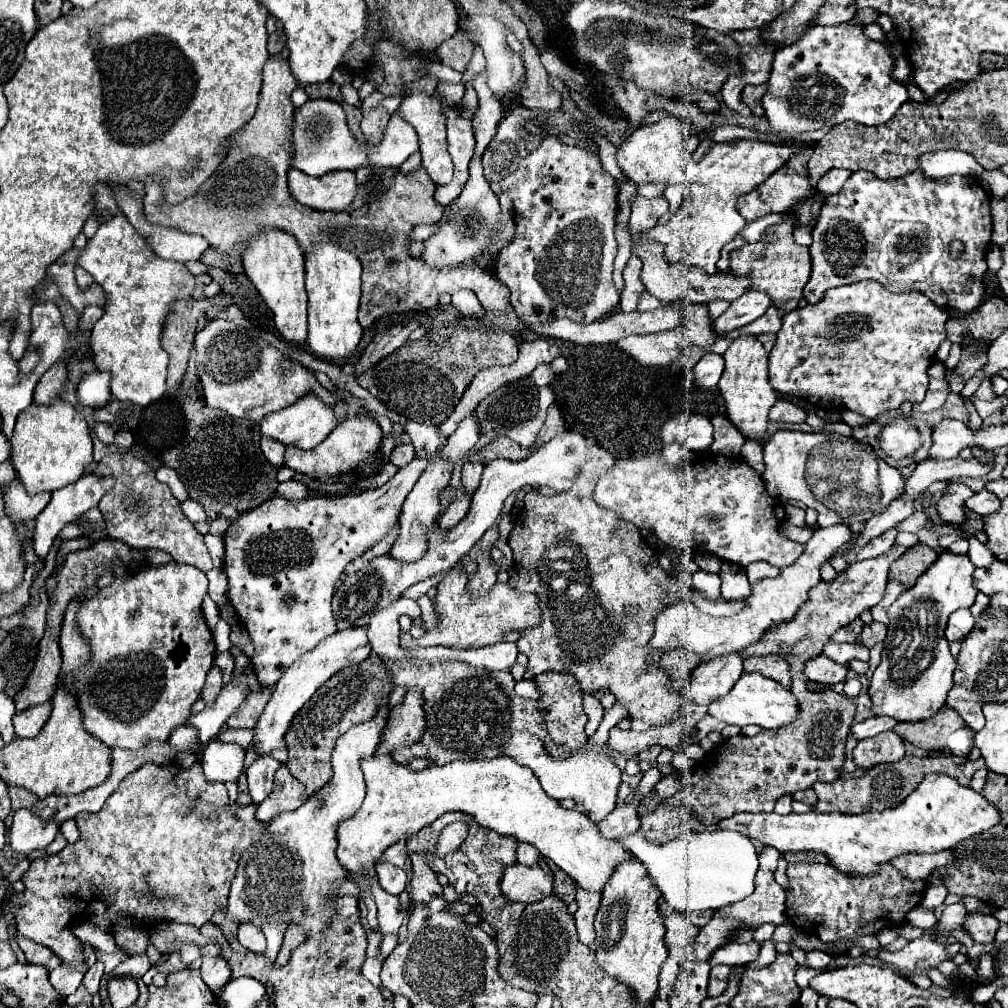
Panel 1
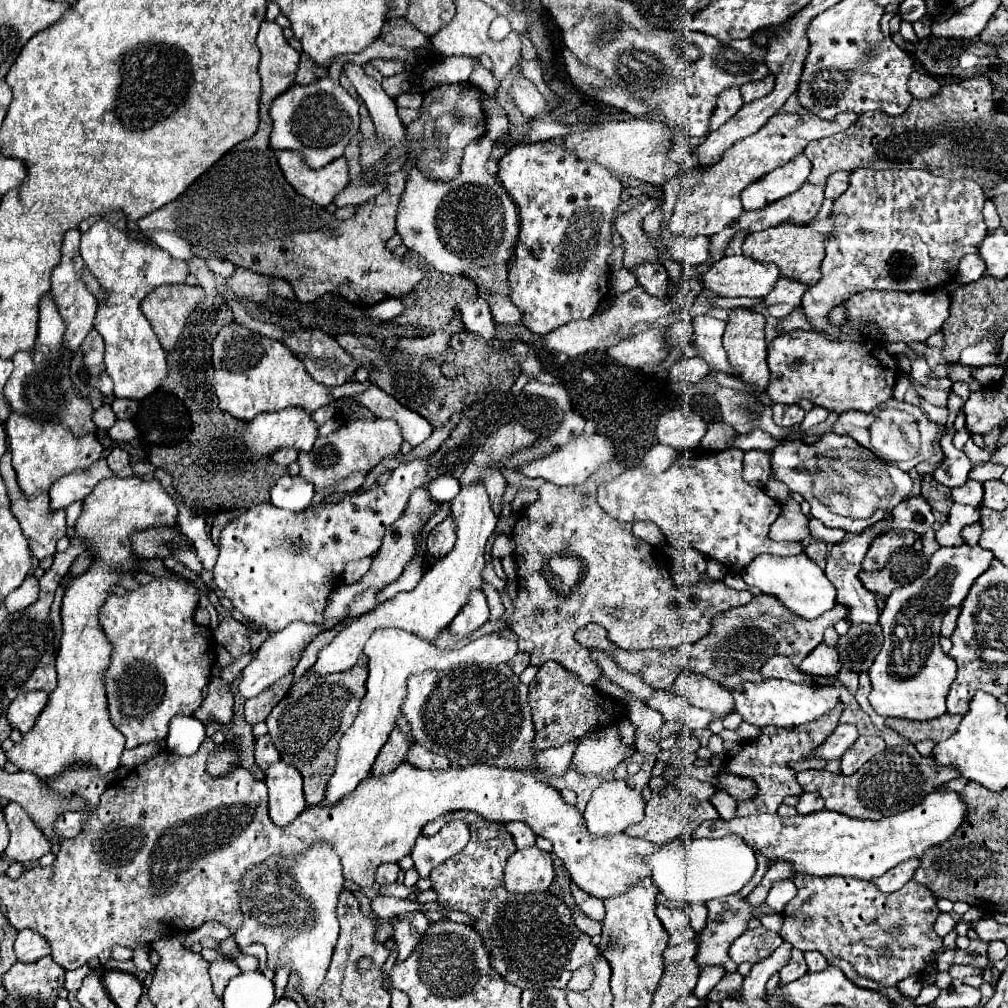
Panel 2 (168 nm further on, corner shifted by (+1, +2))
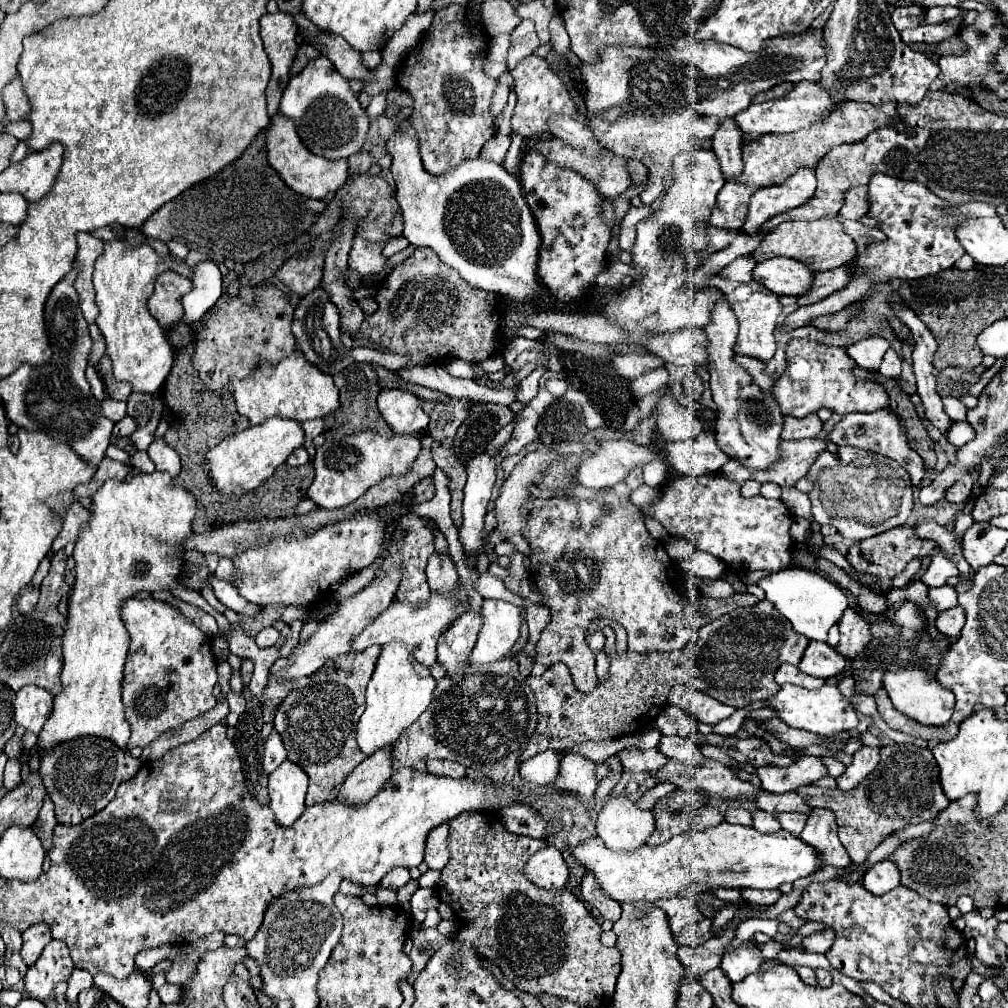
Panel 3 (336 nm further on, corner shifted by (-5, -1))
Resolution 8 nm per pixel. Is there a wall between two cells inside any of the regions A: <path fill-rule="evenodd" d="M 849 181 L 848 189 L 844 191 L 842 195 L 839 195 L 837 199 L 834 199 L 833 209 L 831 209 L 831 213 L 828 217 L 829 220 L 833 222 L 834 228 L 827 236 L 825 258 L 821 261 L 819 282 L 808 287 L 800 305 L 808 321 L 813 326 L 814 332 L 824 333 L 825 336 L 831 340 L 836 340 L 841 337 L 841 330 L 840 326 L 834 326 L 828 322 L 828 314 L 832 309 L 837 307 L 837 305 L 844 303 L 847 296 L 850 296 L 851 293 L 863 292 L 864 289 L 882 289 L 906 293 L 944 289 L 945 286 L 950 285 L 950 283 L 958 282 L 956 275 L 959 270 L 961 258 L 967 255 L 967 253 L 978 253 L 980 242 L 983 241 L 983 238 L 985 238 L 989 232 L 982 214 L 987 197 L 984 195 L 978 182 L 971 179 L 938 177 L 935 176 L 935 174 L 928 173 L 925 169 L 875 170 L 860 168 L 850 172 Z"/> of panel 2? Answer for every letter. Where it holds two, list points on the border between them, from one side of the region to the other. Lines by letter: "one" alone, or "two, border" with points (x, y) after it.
A: one

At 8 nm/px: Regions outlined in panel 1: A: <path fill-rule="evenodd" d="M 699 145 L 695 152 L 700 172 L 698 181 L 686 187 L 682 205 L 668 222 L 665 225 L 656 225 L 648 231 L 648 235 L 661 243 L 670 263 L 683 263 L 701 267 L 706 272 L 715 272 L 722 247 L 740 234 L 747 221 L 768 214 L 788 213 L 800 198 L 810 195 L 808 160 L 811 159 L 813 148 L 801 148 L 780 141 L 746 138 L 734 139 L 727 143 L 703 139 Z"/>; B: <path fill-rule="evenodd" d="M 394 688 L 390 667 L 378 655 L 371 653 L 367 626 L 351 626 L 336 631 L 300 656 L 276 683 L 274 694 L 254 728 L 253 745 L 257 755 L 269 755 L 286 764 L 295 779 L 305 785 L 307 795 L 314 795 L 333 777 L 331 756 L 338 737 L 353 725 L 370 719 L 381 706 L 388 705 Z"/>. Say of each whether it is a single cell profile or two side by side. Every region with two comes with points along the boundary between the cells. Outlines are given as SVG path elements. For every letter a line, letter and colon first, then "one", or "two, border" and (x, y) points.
A: two, border (800, 147), (780, 168), (772, 172), (736, 201), (736, 209), (747, 220)
B: two, border (370, 651), (362, 662), (338, 670), (295, 713), (283, 735), (287, 752), (286, 763)

